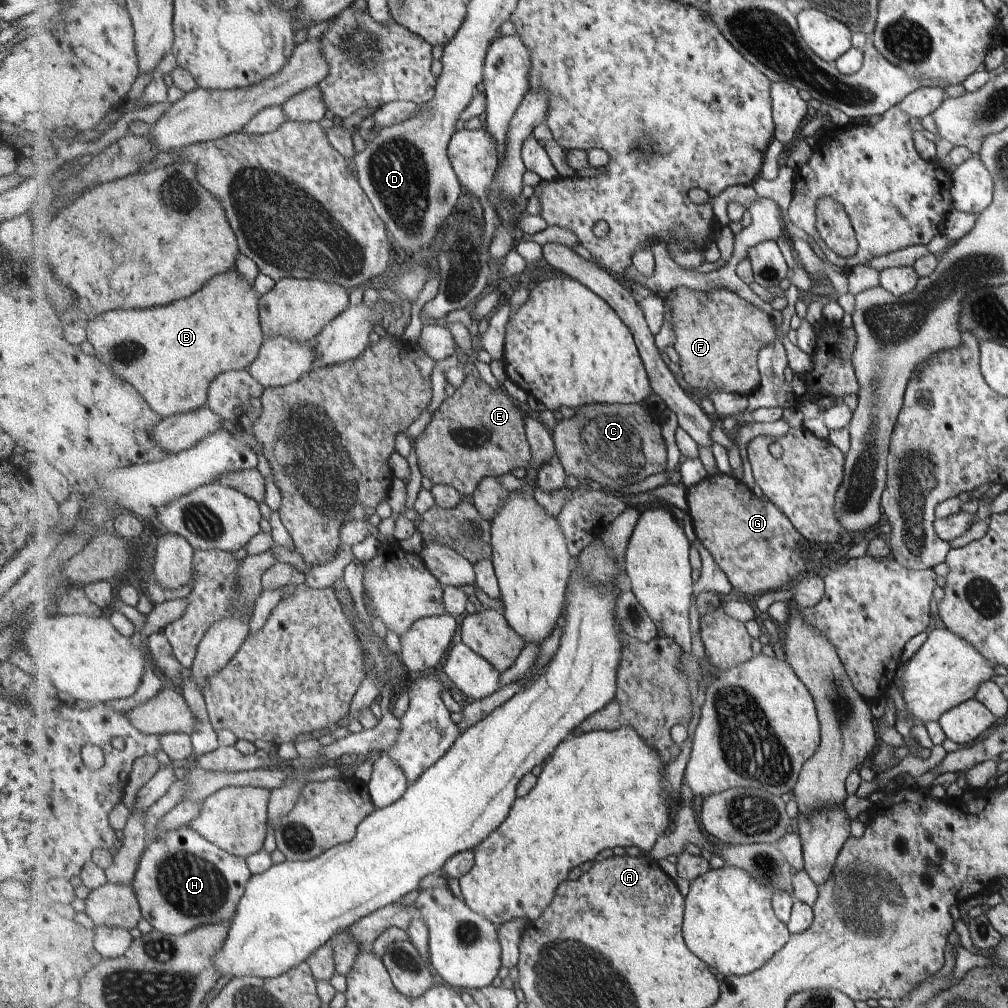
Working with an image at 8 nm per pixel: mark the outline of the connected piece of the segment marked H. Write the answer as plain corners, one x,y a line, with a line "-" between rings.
185,825
149,841
132,887
143,918
153,928
168,935
182,935
206,924
231,921
252,876
246,858
228,853

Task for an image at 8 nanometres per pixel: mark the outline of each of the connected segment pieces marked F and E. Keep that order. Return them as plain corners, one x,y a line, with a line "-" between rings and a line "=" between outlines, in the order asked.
677,287
664,300
672,302
675,350
680,356
683,378
693,389
744,395
758,389
762,382
758,354
778,338
771,317
726,289
707,293
=
469,375
465,384
439,407
423,434
414,443
416,465
432,484
454,486
471,498
485,477
498,477
515,468
528,470
534,462
526,435
524,408
504,391
496,393
479,376

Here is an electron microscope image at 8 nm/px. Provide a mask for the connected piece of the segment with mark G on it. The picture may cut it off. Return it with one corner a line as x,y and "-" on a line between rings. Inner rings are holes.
713,474
696,486
686,488
686,496
698,539
711,551
735,590
761,595
785,589
797,576
809,572
807,566
809,559
814,557
814,547
799,529
795,530
790,517
782,509
765,495
755,496
735,476
-
803,545
808,554
801,549

